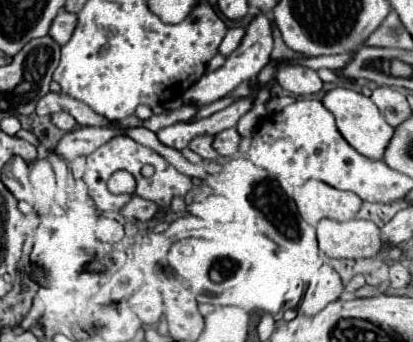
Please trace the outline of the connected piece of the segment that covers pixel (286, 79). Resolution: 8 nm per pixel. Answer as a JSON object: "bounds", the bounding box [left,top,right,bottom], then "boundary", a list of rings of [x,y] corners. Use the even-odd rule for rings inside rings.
{"bounds":[275,65,323,95],"boundary":[[[281,65],[275,79],[293,95],[315,95],[323,89],[319,75],[313,69],[301,65]]]}

